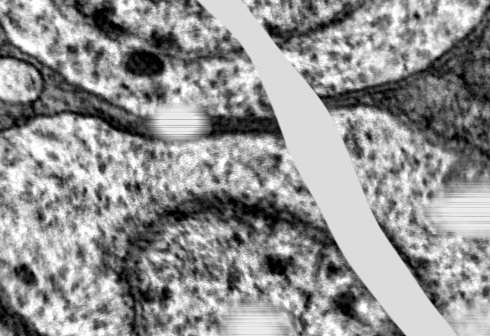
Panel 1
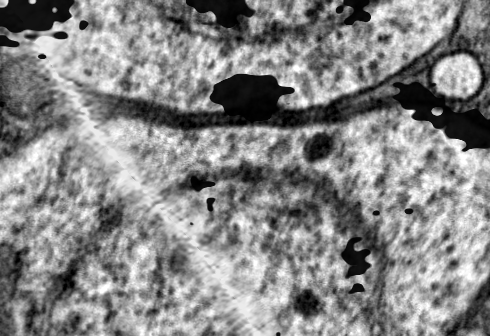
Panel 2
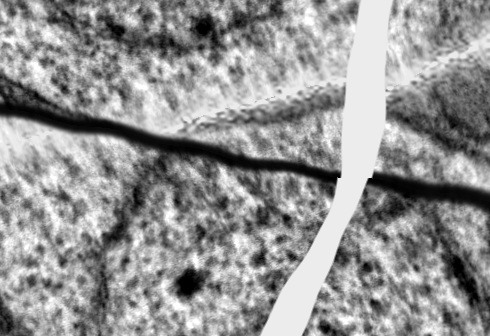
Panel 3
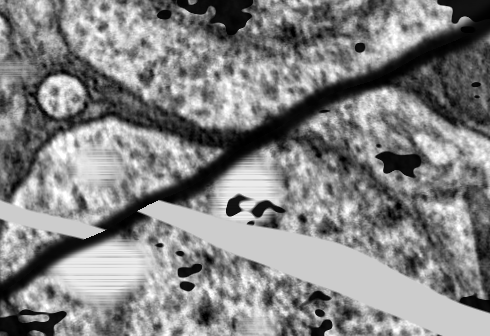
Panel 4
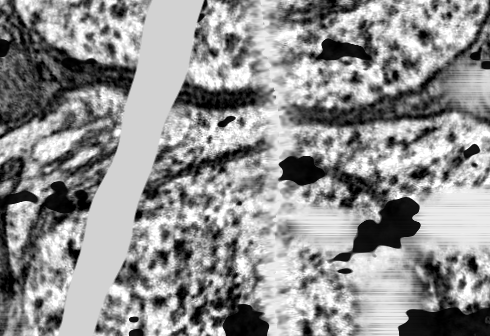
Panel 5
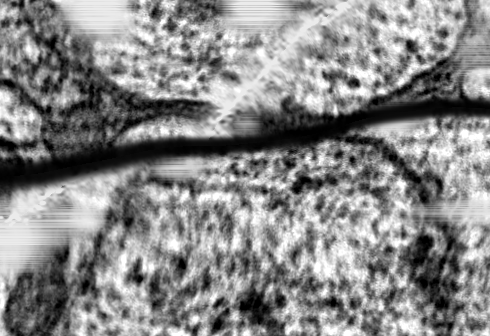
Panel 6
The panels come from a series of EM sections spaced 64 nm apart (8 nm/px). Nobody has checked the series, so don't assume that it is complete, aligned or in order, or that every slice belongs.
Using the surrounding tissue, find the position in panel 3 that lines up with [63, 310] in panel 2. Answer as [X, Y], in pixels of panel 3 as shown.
[458, 300]

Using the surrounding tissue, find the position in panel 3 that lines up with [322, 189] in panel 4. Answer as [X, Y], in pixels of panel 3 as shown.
[304, 190]

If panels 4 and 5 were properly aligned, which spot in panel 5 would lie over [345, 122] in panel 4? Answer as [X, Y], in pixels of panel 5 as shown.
[193, 142]

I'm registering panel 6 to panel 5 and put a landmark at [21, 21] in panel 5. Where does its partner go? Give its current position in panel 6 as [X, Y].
[91, 74]

